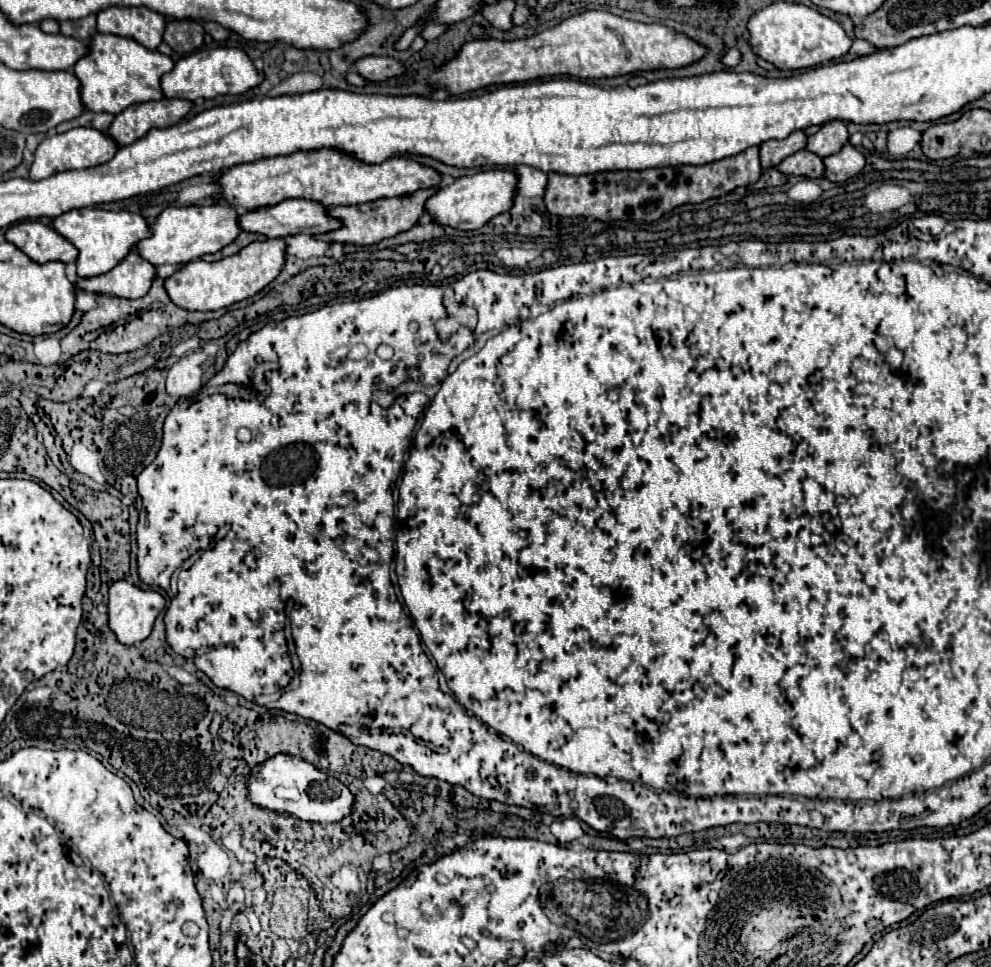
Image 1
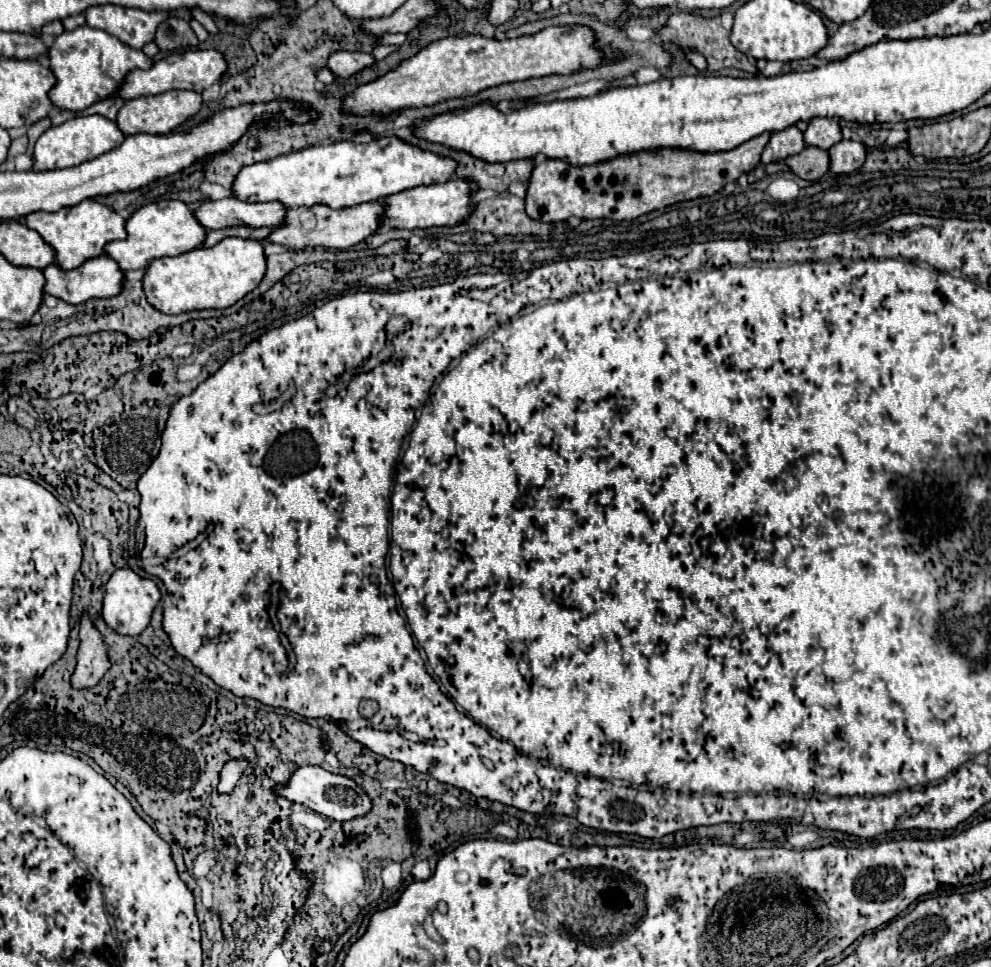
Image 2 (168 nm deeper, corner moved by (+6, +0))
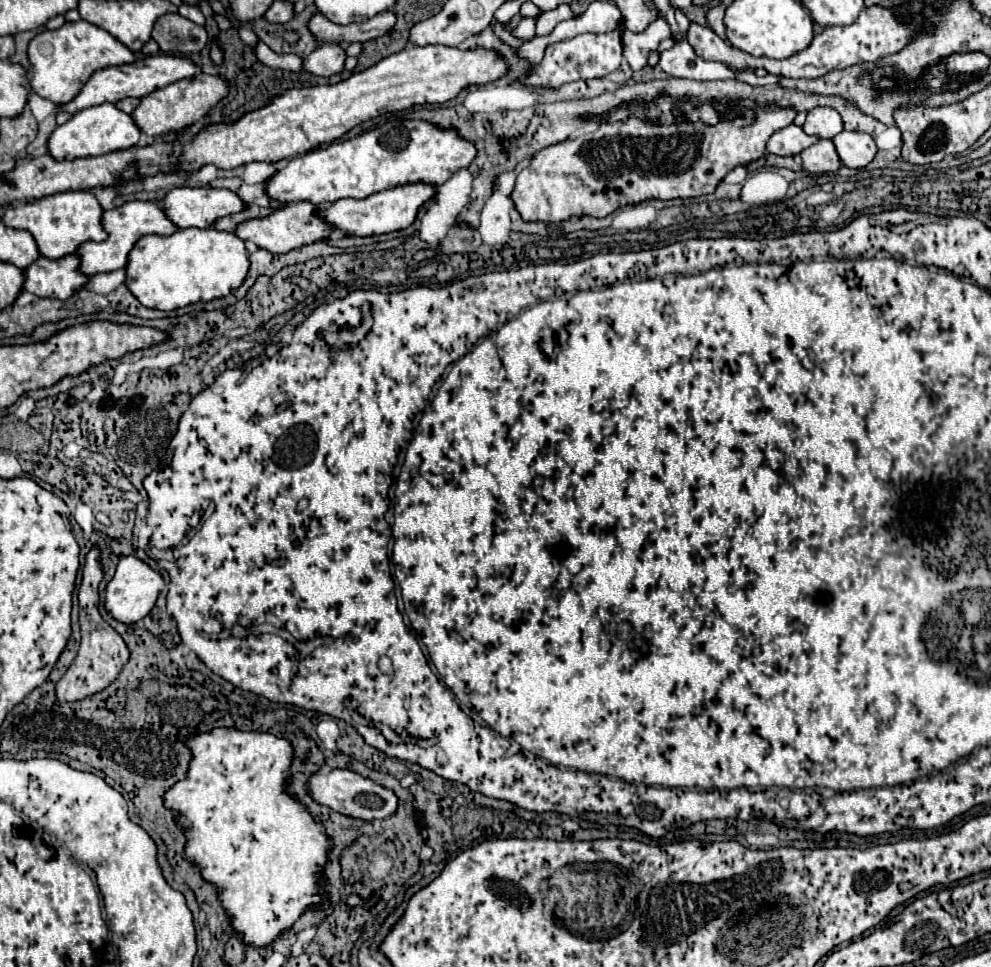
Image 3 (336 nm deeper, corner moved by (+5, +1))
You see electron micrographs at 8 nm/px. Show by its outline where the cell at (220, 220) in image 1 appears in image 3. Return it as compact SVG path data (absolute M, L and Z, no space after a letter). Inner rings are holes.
M129 201L111 211L103 211L101 225L109 237L101 243L83 243L75 251L75 255L79 257L79 271L83 275L97 275L97 273L105 273L105 271L123 269L129 249L133 249L133 245L137 243L139 237L149 235L149 233L169 235L169 233L177 231L177 227L165 217L163 209L155 201Z

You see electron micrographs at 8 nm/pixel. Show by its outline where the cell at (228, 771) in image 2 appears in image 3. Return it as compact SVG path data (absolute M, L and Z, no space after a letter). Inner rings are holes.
M213 727L209 733L193 733L191 737L185 739L185 745L191 751L191 763L189 763L187 775L183 781L177 781L173 787L169 787L163 793L163 805L167 809L175 811L175 815L177 815L175 823L185 833L185 857L187 857L187 861L201 871L201 877L207 883L211 883L215 889L219 889L217 897L219 897L225 913L231 917L233 931L241 937L241 941L245 945L267 947L275 939L279 939L283 931L291 929L295 919L301 917L307 909L323 911L329 907L329 895L323 891L323 885L325 885L325 863L327 863L327 855L333 847L333 839L327 835L325 825L319 823L307 811L307 807L301 801L297 801L293 795L289 795L285 791L285 787L291 781L291 765L293 765L293 745L287 739L275 737L271 733L261 733L261 731L239 731L235 727Z

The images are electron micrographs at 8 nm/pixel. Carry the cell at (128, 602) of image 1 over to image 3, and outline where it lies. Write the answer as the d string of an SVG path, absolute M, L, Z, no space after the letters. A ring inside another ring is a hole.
M129 555L129 557L121 557L119 559L119 565L117 565L117 571L113 575L113 579L107 583L107 589L105 589L105 609L121 623L137 623L141 621L155 605L157 601L157 595L161 593L165 581L163 581L163 575L155 569L151 569L145 561L137 559L135 555Z

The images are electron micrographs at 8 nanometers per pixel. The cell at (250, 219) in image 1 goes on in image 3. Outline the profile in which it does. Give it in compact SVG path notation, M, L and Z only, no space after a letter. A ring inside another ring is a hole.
M177 187L171 189L159 205L165 217L179 229L211 227L219 217L245 209L245 203L227 189L213 187Z

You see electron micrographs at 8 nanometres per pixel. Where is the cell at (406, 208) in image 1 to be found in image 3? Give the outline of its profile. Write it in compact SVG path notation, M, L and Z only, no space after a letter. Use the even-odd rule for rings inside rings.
M299 201L299 203L289 203L285 207L279 207L277 211L273 211L267 217L259 217L259 219L249 219L245 223L239 223L235 227L233 233L237 233L239 239L243 241L251 241L261 249L267 249L271 253L287 253L291 249L321 241L325 237L329 237L329 233L333 231L331 225L325 225L325 221L321 221L317 215L317 207L313 203L307 201Z

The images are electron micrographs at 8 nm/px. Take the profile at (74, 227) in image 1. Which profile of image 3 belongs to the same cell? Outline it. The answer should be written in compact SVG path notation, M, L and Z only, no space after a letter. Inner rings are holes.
M65 191L65 193L55 193L55 195L41 197L39 201L29 201L29 203L21 203L21 205L15 205L15 207L7 207L1 221L9 227L29 231L35 237L39 253L43 257L57 259L57 257L65 257L69 253L75 253L77 245L81 245L85 241L105 241L107 233L101 229L101 213L103 213L103 209L101 209L101 205L97 203L97 199L91 191Z

